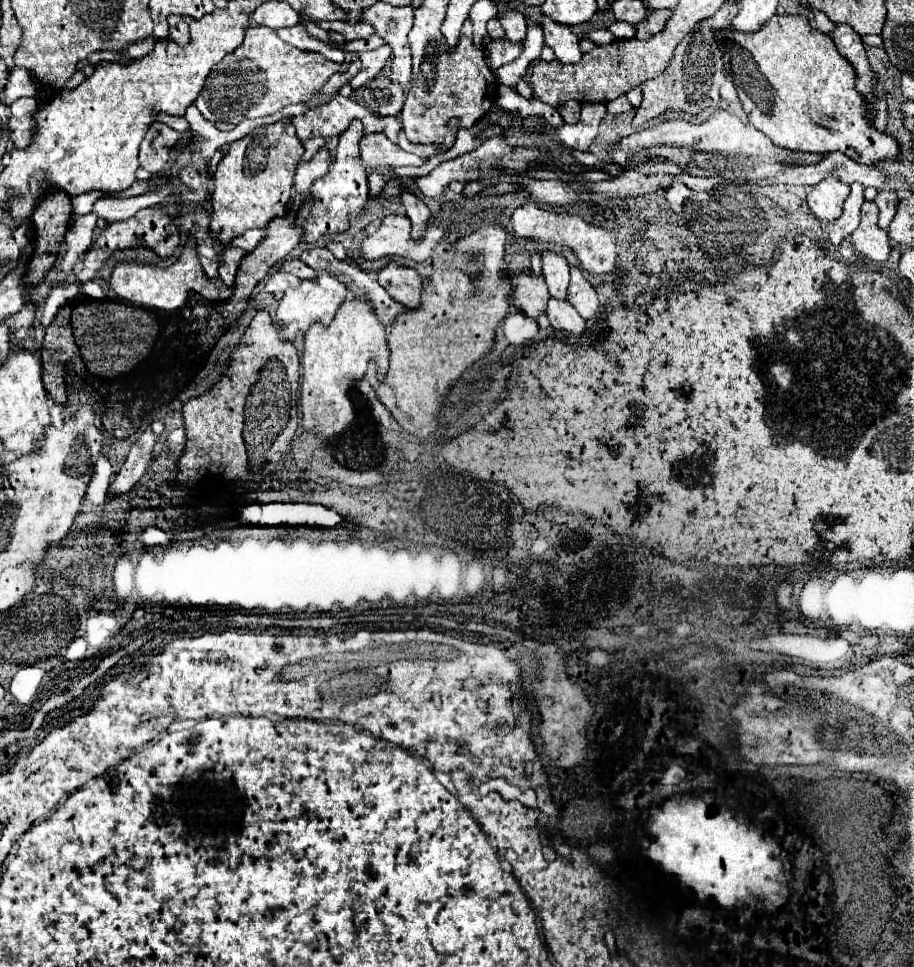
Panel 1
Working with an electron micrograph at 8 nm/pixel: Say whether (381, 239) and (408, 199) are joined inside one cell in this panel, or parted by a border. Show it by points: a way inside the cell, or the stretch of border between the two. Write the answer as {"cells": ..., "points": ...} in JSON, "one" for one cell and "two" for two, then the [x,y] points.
{"cells":"two","points":[[403,212],[405,215],[408,215],[408,218],[410,219],[411,235],[417,241],[420,241],[421,239],[425,238],[427,227],[433,219]]}

